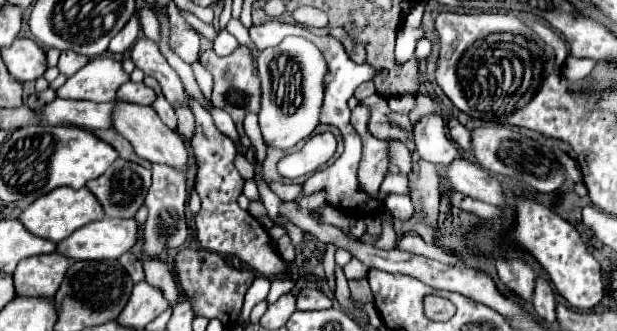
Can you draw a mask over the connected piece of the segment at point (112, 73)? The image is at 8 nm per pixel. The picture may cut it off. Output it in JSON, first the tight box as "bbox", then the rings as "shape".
{"bbox":[58,57,130,101],"shape":[[[96,57],[58,89],[58,97],[114,101],[118,89],[126,81],[130,81],[130,75],[122,69],[120,61],[112,57]]]}

